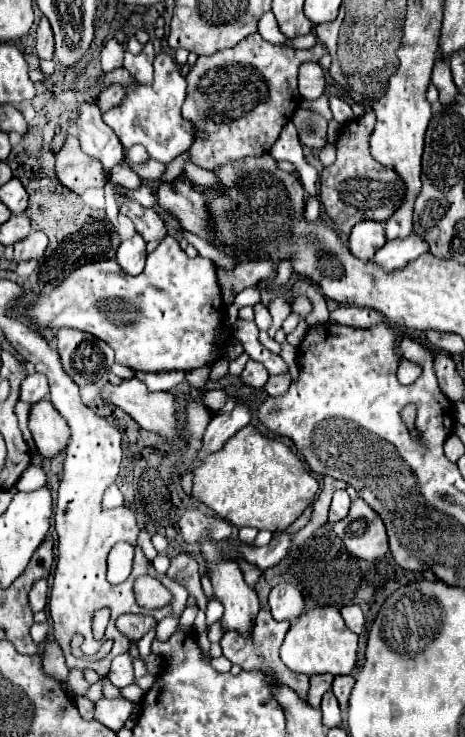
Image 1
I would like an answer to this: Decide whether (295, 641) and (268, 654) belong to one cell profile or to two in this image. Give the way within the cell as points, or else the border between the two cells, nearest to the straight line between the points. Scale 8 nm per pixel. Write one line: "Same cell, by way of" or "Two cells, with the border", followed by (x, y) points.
Two cells, with the border (291, 623), (290, 629), (280, 648), (279, 655), (282, 662), (292, 672), (306, 674), (309, 677)

